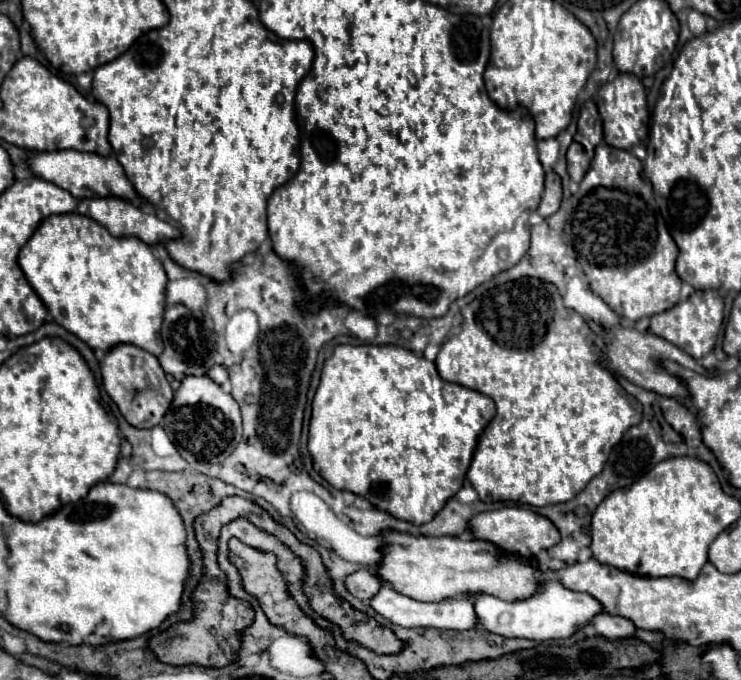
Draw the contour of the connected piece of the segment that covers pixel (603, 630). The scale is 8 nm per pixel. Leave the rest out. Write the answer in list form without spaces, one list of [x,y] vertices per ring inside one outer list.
[[[600,613],[594,617],[594,621],[590,623],[600,635],[608,637],[608,639],[620,639],[620,637],[632,637],[636,627],[634,623],[630,623],[630,619],[622,619],[620,615],[606,615]]]

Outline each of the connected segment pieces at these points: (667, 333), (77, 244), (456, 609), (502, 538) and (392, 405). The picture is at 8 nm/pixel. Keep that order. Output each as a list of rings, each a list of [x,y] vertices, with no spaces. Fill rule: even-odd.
[[[704,289],[702,293],[690,295],[686,301],[678,303],[676,307],[654,315],[650,319],[650,331],[654,335],[674,343],[676,347],[686,351],[690,357],[700,359],[714,349],[718,331],[722,327],[722,319],[724,319],[724,301],[722,301],[720,293],[716,289]]]
[[[78,213],[50,215],[20,249],[18,263],[54,321],[92,349],[110,351],[118,343],[128,343],[156,357],[162,353],[158,327],[166,309],[168,277],[140,239],[112,237],[94,219]]]
[[[384,585],[380,593],[370,601],[372,609],[386,617],[388,621],[402,625],[402,627],[436,627],[436,629],[456,629],[456,631],[466,631],[474,629],[478,625],[478,615],[474,615],[474,601],[470,597],[458,597],[458,599],[448,599],[442,603],[424,603],[410,599],[406,595],[398,595],[394,587]]]
[[[508,505],[502,509],[480,513],[470,521],[470,529],[478,539],[492,541],[500,549],[516,553],[526,559],[538,555],[542,549],[550,549],[552,545],[556,545],[560,541],[560,531],[548,517],[542,517],[536,511],[526,509],[526,507],[518,507],[518,505]]]
[[[338,345],[334,353],[324,361],[322,379],[314,395],[312,403],[312,419],[310,419],[310,439],[308,439],[308,451],[314,461],[314,469],[336,489],[340,491],[352,491],[364,499],[368,499],[376,509],[382,509],[398,519],[410,521],[414,525],[428,523],[442,507],[444,503],[454,497],[454,493],[464,485],[466,471],[470,467],[470,459],[474,457],[478,437],[494,417],[494,401],[478,391],[472,391],[468,387],[458,387],[456,383],[442,381],[442,377],[436,371],[436,365],[422,355],[416,355],[404,347],[396,345]]]

